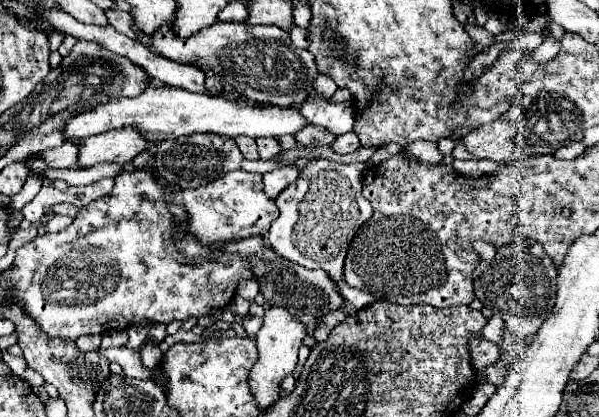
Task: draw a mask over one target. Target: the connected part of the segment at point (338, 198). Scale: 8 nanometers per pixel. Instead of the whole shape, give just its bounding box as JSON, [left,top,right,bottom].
[269,157,379,309]

